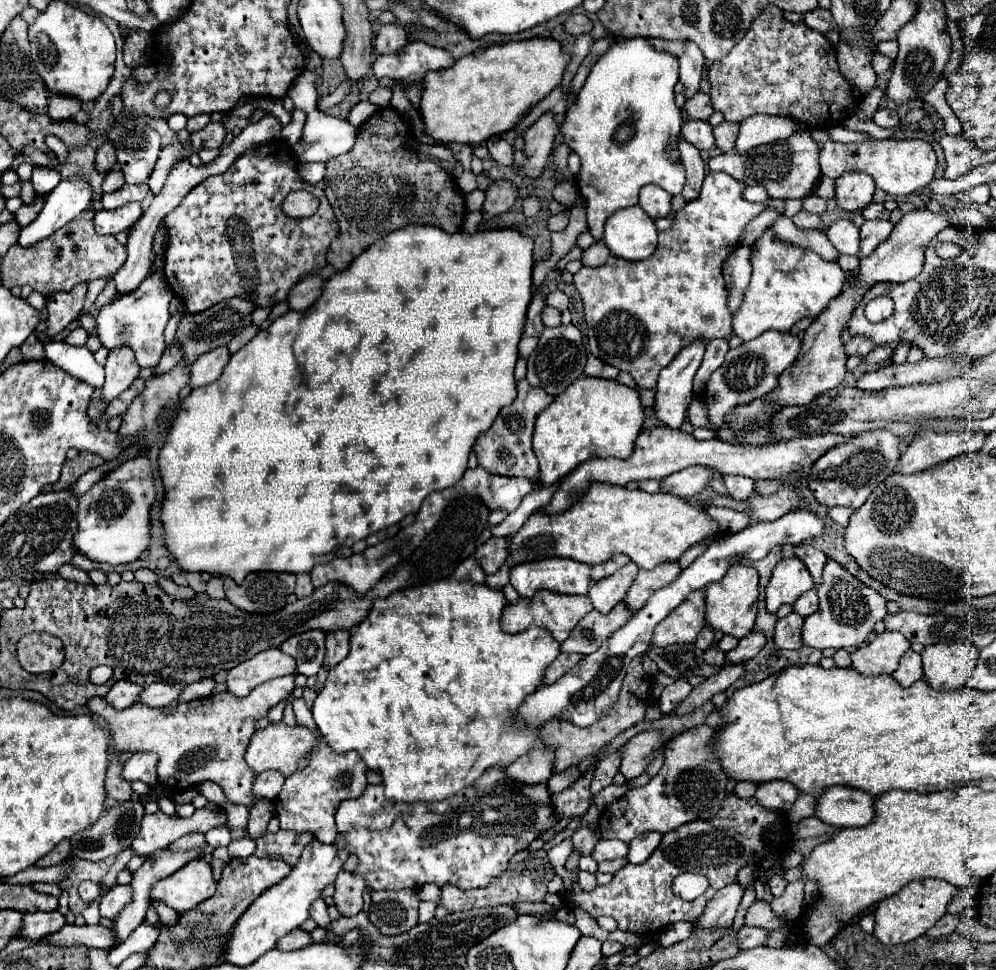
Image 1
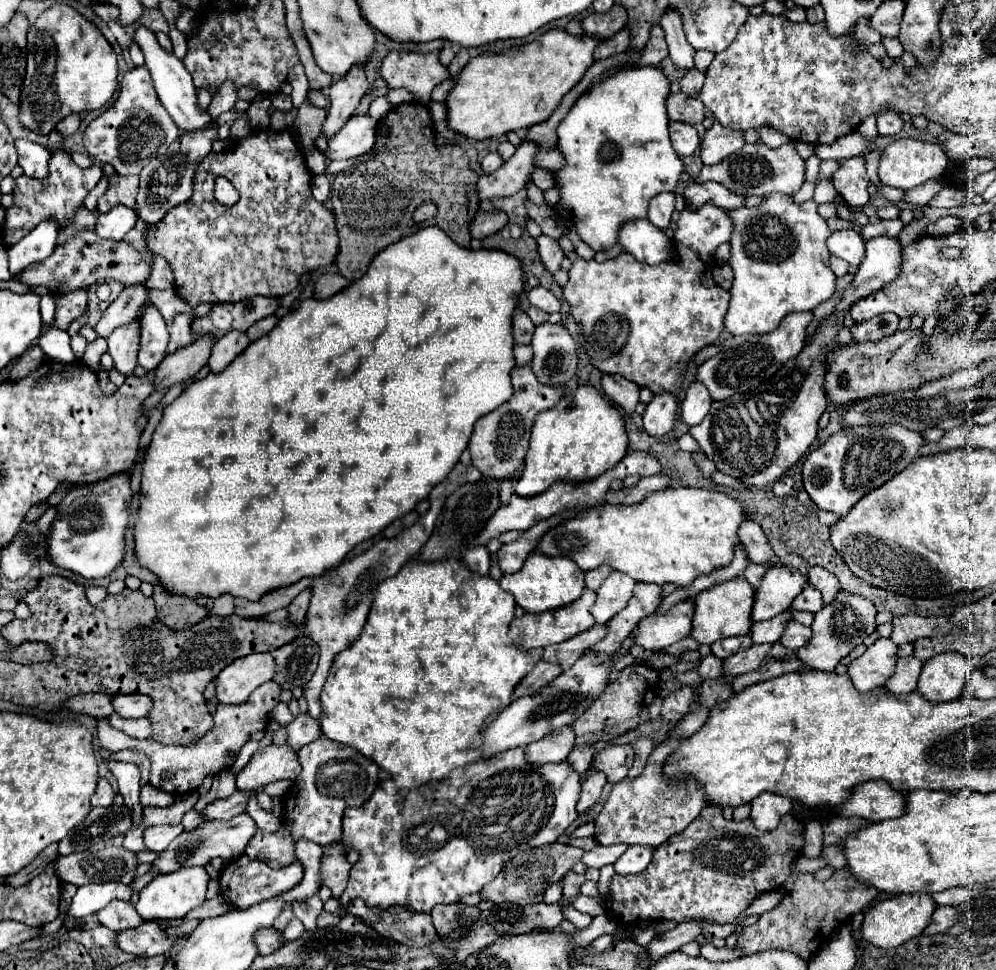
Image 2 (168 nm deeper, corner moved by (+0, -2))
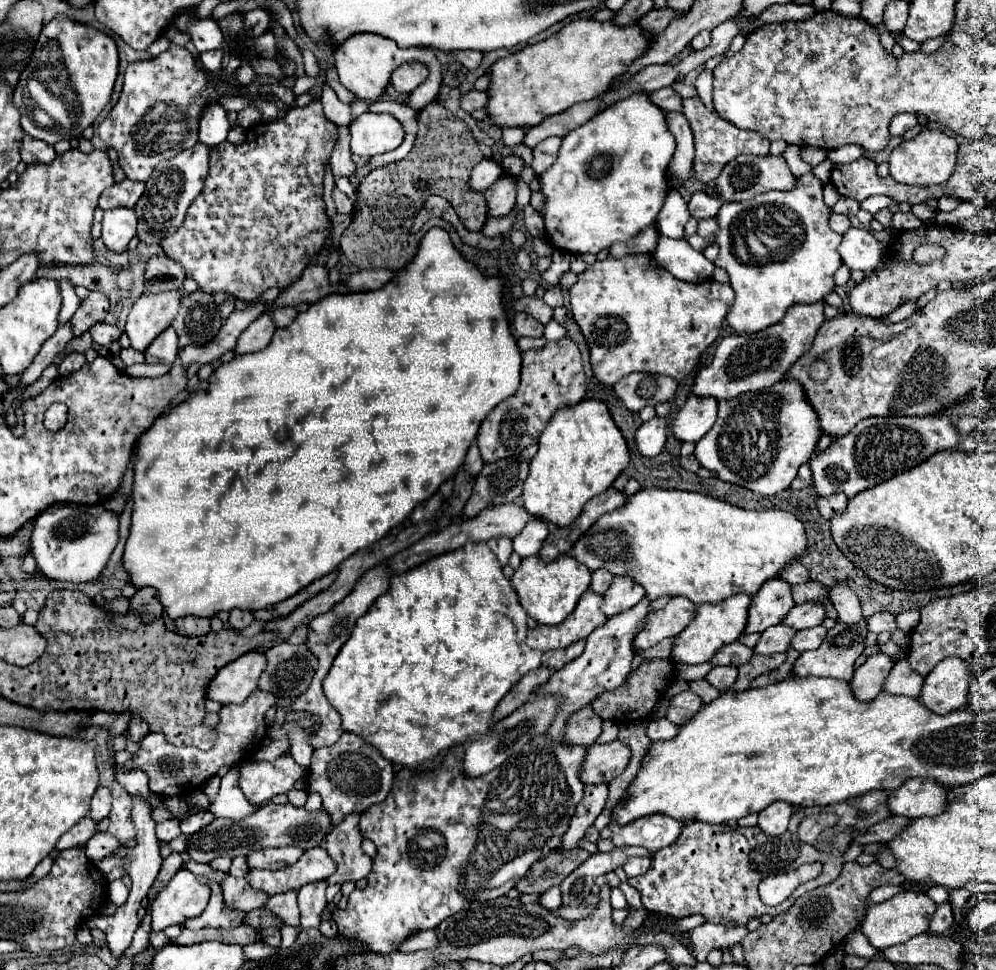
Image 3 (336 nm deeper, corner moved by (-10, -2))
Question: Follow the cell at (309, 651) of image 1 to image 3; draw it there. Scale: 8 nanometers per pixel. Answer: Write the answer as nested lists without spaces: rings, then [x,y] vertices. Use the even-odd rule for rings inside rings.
[[[280,642],[266,650],[266,658],[268,666],[260,676],[258,688],[280,698],[302,696],[318,668],[318,658],[314,658],[306,644]]]

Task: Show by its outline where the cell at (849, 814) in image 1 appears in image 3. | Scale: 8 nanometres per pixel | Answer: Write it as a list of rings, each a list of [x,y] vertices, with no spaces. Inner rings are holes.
[[[910,778],[888,794],[888,810],[894,816],[922,818],[936,816],[946,808],[948,788],[930,778]]]

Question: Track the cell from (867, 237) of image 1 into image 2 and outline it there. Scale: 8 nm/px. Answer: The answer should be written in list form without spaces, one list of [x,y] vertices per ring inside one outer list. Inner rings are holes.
[[[880,220],[876,224],[866,224],[862,228],[862,236],[864,238],[872,238],[872,236],[896,236],[902,230],[902,220]]]

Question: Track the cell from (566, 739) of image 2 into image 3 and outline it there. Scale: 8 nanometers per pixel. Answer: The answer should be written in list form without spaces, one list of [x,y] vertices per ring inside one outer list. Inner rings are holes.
[[[588,704],[586,708],[580,708],[574,712],[564,728],[564,738],[562,742],[568,746],[592,746],[596,738],[602,732],[602,720],[594,714],[592,706]]]

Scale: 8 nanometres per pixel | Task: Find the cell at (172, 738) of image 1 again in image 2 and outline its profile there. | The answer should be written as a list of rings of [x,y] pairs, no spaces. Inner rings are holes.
[[[266,682],[266,684],[258,686],[244,704],[236,704],[236,706],[218,704],[216,714],[214,714],[214,728],[204,738],[194,742],[192,746],[178,746],[178,744],[166,746],[156,740],[136,740],[136,738],[126,736],[124,732],[112,728],[106,718],[98,720],[98,738],[100,738],[102,748],[106,748],[106,750],[134,748],[138,752],[144,752],[152,762],[150,784],[172,796],[184,796],[184,794],[194,792],[206,776],[210,776],[210,774],[214,776],[222,770],[228,770],[234,764],[236,756],[240,754],[240,748],[250,740],[250,736],[258,730],[266,730],[266,726],[270,722],[268,714],[278,704],[280,692],[282,692],[282,688],[276,686],[276,682]]]

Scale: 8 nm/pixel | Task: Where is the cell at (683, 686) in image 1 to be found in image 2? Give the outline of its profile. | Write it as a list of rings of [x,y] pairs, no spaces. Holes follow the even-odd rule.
[[[684,686],[684,688],[680,688],[680,690],[676,690],[664,698],[660,718],[664,722],[678,722],[684,718],[684,714],[688,714],[692,702],[694,702],[692,690],[688,686]]]

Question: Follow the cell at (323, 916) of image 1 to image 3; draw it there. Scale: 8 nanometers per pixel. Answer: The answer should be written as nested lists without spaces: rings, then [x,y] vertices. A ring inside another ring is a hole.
[[[312,882],[306,884],[298,890],[298,906],[302,912],[302,928],[310,928],[310,926],[318,926],[322,920],[322,912],[326,908],[326,882]]]

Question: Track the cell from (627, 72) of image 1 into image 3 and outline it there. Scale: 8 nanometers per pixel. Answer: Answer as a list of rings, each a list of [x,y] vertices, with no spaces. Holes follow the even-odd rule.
[[[634,92],[632,96],[614,102],[586,124],[572,130],[562,138],[558,162],[552,164],[544,174],[540,174],[542,192],[546,196],[546,208],[542,210],[546,222],[548,242],[560,250],[598,254],[610,248],[614,242],[626,242],[634,238],[640,230],[654,226],[664,200],[670,192],[668,166],[670,156],[674,156],[676,140],[668,130],[666,112],[658,110],[650,102],[648,92]]]

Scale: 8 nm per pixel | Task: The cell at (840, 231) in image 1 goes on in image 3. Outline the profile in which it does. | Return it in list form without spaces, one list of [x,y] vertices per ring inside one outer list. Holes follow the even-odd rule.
[[[850,228],[842,236],[838,252],[846,266],[850,266],[852,270],[862,270],[864,274],[872,274],[886,256],[882,242],[878,242],[874,234],[864,228]]]

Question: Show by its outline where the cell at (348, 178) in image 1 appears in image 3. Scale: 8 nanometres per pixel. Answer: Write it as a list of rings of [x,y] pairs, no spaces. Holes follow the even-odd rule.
[[[438,102],[422,108],[418,114],[418,136],[410,154],[402,162],[372,170],[356,188],[356,210],[350,226],[340,238],[344,256],[360,270],[402,270],[418,250],[420,238],[416,238],[418,234],[412,234],[410,228],[414,216],[420,212],[430,194],[448,196],[448,202],[454,206],[464,226],[468,230],[482,230],[486,200],[482,192],[472,190],[468,184],[472,168],[482,160],[484,156],[478,148],[478,142],[462,120],[458,120]],[[418,182],[424,182],[426,188],[420,190]]]

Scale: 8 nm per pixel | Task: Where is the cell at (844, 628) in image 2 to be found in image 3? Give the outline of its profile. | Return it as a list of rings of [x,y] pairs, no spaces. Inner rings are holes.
[[[862,618],[856,624],[844,624],[844,622],[836,622],[834,628],[828,630],[824,642],[816,648],[816,650],[808,650],[802,652],[800,658],[794,662],[794,674],[798,676],[822,676],[822,678],[838,678],[838,680],[852,680],[854,674],[854,662],[856,658],[862,654],[864,650],[864,640],[868,634],[868,622],[866,618]]]

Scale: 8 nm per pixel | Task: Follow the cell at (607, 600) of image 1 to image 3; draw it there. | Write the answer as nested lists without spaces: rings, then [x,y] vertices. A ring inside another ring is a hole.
[[[614,576],[610,588],[604,594],[604,604],[600,606],[600,610],[610,618],[616,616],[632,606],[636,606],[642,598],[644,598],[644,590],[642,586],[638,586],[638,582],[634,582],[632,578],[626,576]]]

